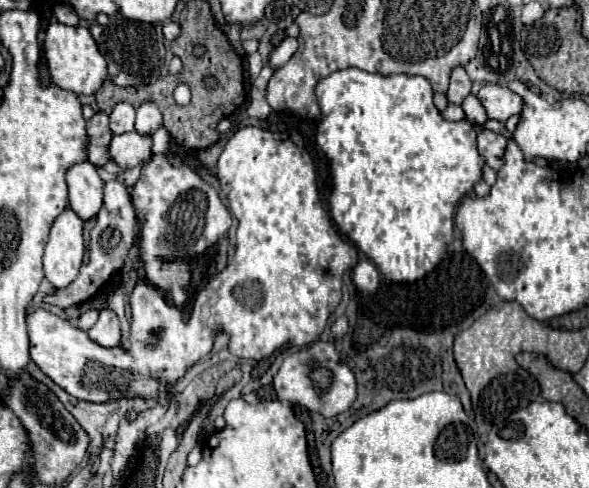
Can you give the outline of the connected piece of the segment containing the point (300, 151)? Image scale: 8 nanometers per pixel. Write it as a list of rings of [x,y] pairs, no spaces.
[[[242,127],[238,129],[230,139],[228,143],[224,145],[220,157],[218,157],[218,165],[216,165],[216,171],[218,171],[218,181],[224,189],[224,193],[228,193],[228,201],[230,201],[230,211],[234,213],[234,217],[238,219],[238,243],[236,243],[236,253],[234,257],[230,259],[228,267],[216,275],[202,291],[200,295],[196,297],[196,303],[194,303],[194,313],[190,317],[188,323],[182,321],[180,313],[176,313],[176,307],[168,301],[164,301],[164,297],[152,287],[152,285],[146,285],[146,283],[138,283],[132,291],[132,297],[130,297],[130,307],[132,307],[132,323],[130,323],[130,343],[132,343],[132,349],[122,349],[122,347],[114,347],[114,349],[104,349],[100,345],[96,345],[94,341],[90,341],[88,333],[74,327],[72,323],[60,319],[58,315],[50,313],[50,311],[44,311],[44,309],[38,309],[34,313],[30,313],[26,317],[26,325],[28,325],[28,335],[30,335],[30,357],[32,361],[38,365],[38,369],[48,375],[56,385],[60,385],[66,393],[78,397],[78,399],[84,399],[84,401],[110,401],[110,399],[118,399],[118,397],[150,397],[156,393],[158,389],[158,377],[166,377],[166,379],[178,379],[186,373],[188,367],[192,367],[200,357],[208,355],[210,349],[212,349],[212,339],[218,331],[226,331],[230,341],[236,341],[236,355],[244,353],[246,359],[264,359],[268,355],[272,355],[278,347],[282,347],[284,343],[292,343],[296,347],[302,347],[302,345],[312,345],[320,335],[322,331],[326,329],[326,323],[328,323],[328,317],[330,313],[334,311],[334,307],[340,303],[342,299],[342,275],[344,275],[344,269],[350,269],[358,263],[358,253],[356,253],[356,247],[352,245],[348,240],[338,233],[337,229],[333,225],[328,211],[323,206],[318,189],[316,189],[316,171],[314,171],[314,161],[310,157],[310,153],[306,151],[304,147],[304,141],[300,137],[284,137],[282,133],[270,133],[270,131],[264,131],[264,129],[258,129],[258,127]]]

